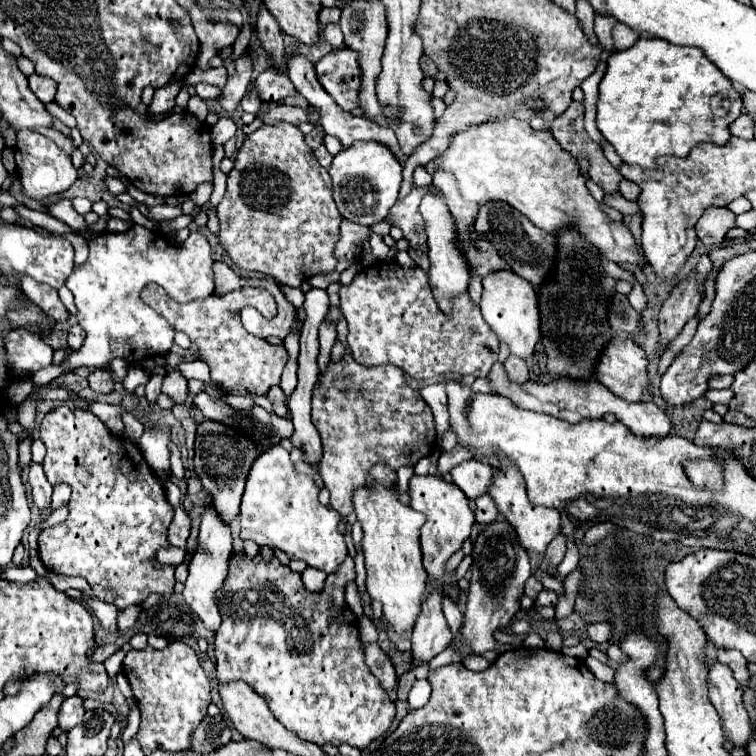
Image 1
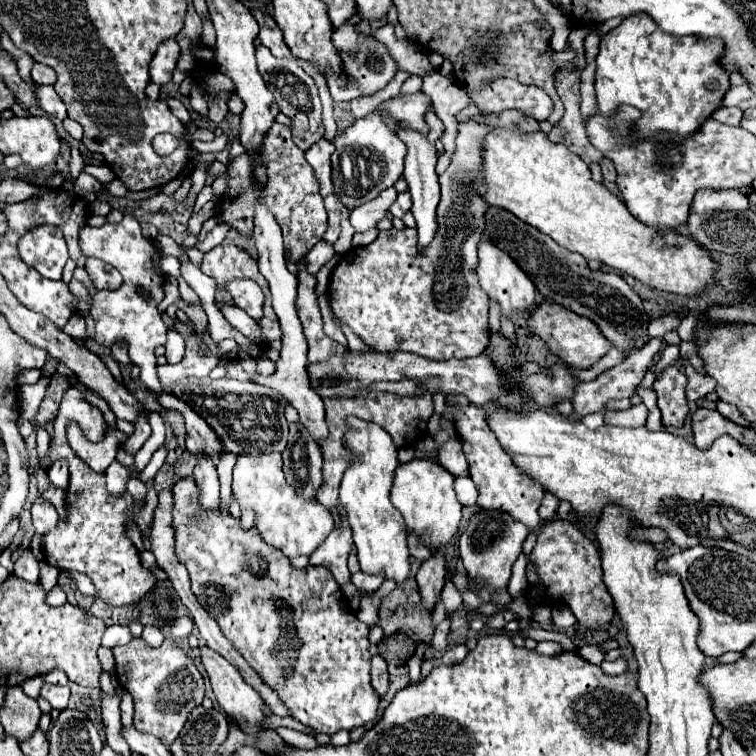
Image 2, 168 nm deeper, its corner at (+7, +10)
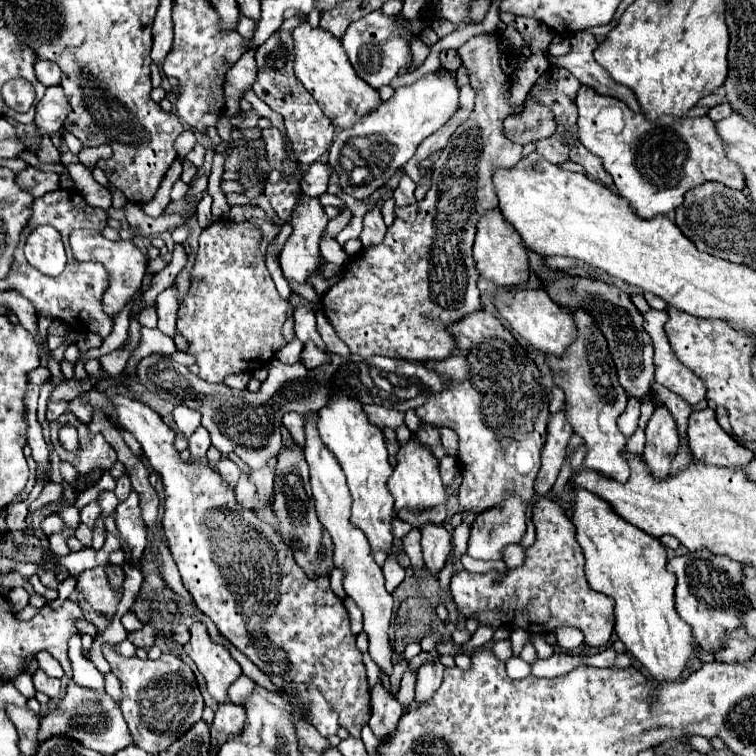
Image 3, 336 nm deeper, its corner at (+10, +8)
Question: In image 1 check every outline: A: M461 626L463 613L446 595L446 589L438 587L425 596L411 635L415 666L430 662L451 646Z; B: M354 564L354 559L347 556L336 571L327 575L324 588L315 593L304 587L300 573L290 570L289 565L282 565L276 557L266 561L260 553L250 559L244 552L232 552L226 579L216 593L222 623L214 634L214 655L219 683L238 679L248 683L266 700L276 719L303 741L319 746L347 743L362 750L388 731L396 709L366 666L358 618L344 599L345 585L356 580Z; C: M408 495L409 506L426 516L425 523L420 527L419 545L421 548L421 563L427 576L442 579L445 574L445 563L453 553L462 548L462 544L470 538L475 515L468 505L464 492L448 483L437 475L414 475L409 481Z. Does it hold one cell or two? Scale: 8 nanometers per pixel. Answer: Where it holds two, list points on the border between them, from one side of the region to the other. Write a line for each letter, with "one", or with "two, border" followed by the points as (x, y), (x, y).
A: two, border (445, 594), (442, 598), (442, 611), (447, 627), (453, 637)
B: one
C: one

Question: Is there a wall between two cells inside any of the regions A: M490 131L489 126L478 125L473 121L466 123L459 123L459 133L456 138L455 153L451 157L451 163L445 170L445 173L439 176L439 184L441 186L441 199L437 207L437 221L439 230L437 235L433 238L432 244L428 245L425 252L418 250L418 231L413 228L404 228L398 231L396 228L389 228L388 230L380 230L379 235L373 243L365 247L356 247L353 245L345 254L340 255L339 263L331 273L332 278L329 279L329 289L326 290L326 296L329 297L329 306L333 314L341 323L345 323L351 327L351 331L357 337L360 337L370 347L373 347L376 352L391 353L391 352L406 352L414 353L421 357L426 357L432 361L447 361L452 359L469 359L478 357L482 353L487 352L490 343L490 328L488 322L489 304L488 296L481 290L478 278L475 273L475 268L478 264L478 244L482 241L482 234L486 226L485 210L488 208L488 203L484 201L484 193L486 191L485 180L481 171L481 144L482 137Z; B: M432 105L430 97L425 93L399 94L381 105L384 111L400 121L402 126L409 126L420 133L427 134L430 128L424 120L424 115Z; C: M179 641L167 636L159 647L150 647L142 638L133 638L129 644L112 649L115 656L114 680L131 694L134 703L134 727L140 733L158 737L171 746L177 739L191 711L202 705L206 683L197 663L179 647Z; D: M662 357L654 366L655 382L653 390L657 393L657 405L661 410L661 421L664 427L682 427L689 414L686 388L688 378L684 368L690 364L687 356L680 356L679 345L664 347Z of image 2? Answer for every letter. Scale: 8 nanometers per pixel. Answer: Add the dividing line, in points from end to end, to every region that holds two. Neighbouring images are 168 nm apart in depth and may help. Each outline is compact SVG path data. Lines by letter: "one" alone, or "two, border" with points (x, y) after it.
A: one
B: one
C: one
D: two, border (680, 356), (668, 365), (657, 375)

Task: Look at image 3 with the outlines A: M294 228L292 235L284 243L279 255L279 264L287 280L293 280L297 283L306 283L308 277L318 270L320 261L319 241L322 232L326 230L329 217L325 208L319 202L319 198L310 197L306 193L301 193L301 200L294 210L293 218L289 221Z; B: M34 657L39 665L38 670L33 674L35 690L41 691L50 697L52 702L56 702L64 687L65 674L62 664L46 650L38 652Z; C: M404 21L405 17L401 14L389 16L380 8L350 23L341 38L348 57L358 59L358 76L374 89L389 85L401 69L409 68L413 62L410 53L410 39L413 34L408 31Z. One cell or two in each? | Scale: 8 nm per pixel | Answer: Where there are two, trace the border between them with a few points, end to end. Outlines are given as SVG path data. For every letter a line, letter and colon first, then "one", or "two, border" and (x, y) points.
A: one
B: two, border (39, 669), (51, 676), (63, 681)
C: one

